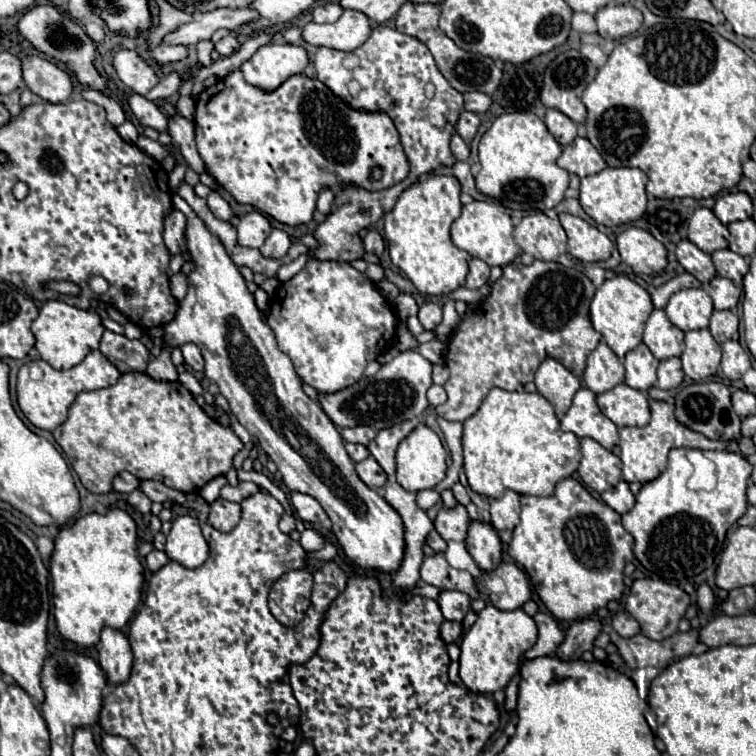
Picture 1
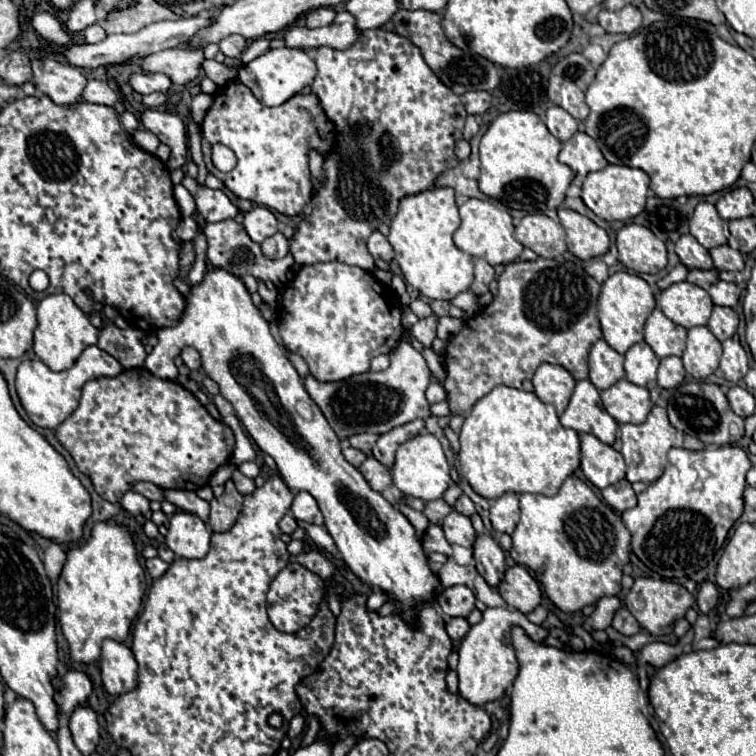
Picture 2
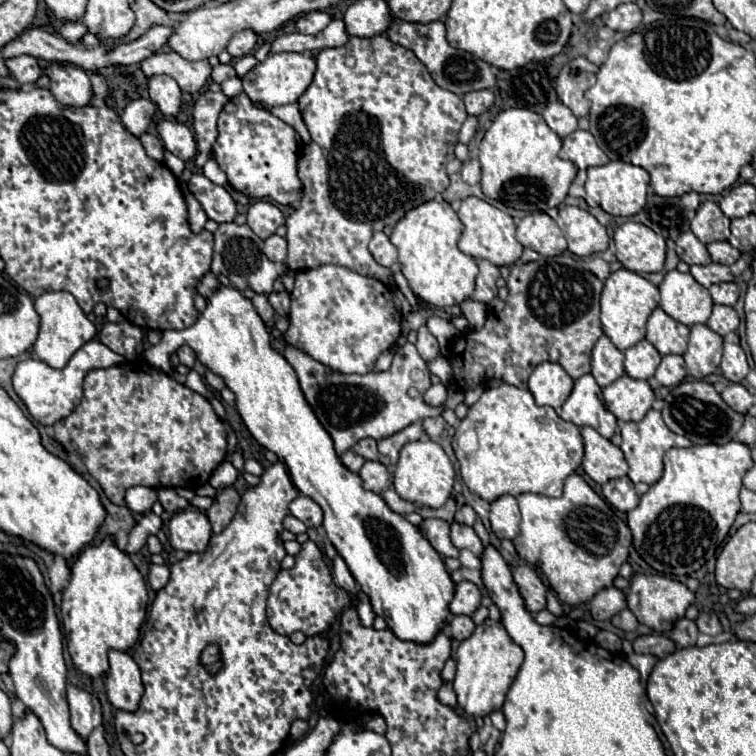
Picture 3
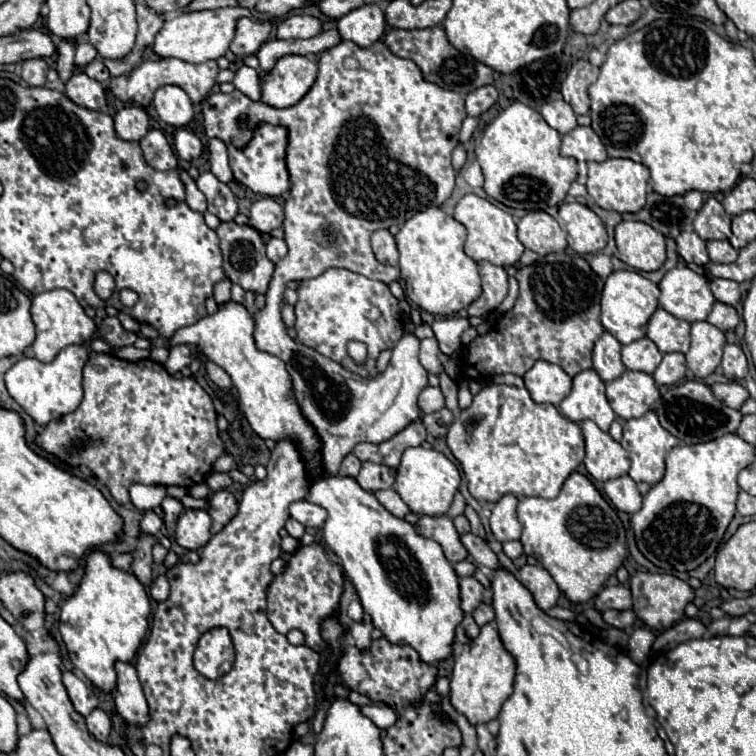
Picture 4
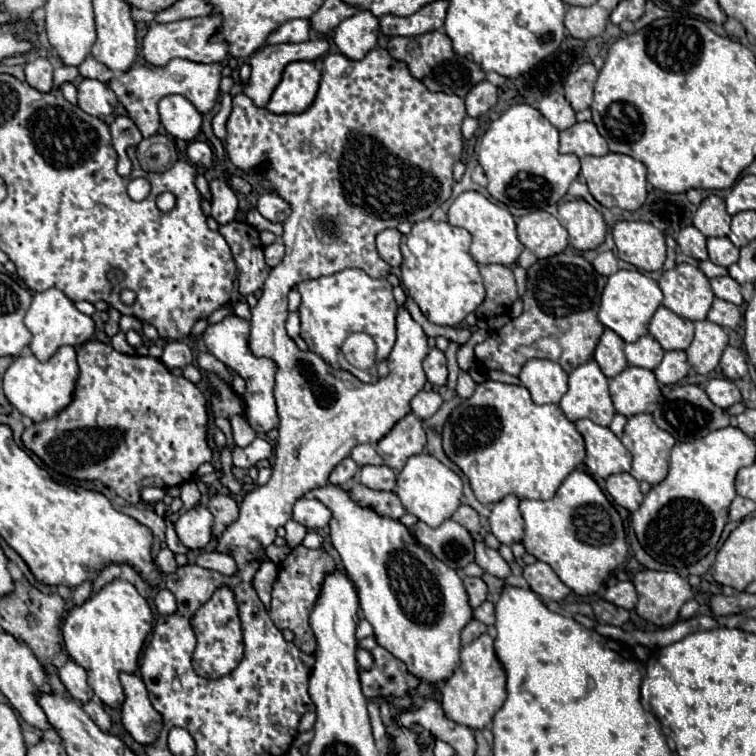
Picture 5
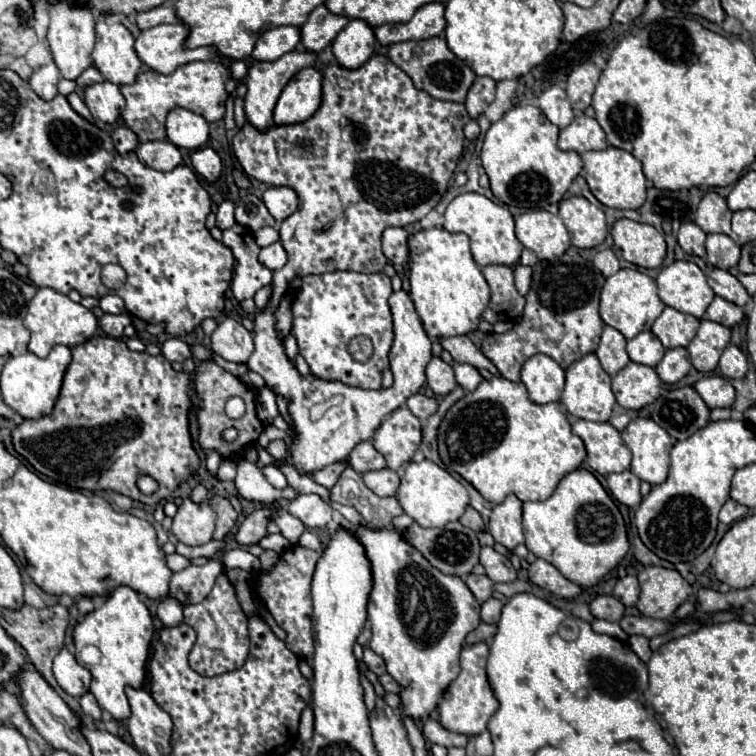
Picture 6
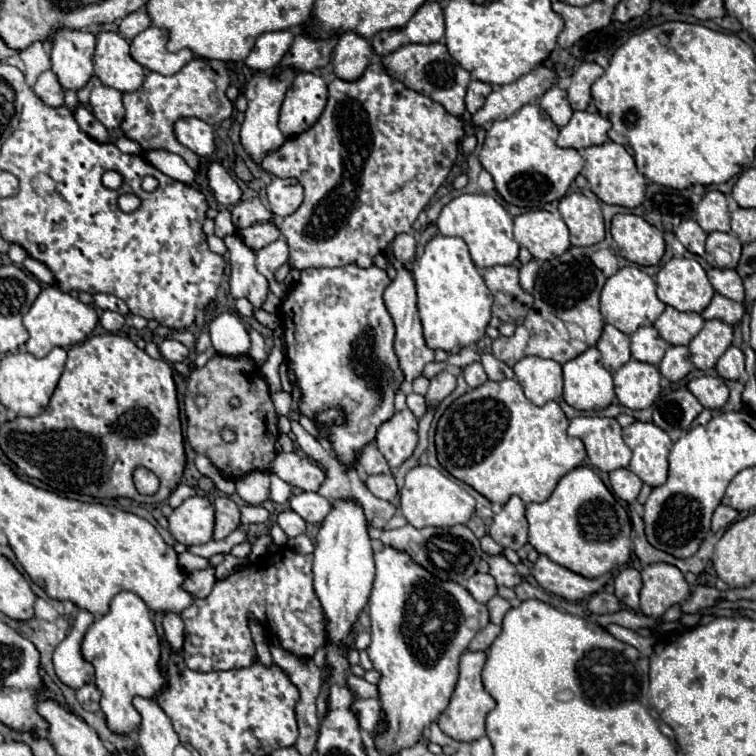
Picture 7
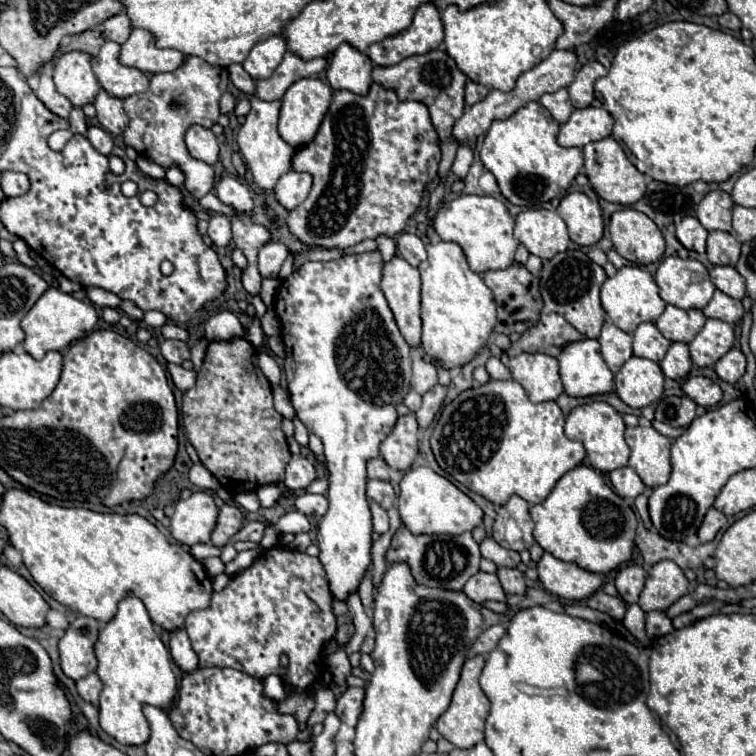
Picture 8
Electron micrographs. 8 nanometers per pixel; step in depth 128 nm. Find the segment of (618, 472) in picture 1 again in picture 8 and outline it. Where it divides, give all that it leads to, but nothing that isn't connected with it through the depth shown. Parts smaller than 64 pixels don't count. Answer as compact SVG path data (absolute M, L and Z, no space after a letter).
M596 400L576 406L566 416L566 426L564 426L564 432L570 440L582 440L586 460L592 468L596 468L600 472L612 472L612 470L628 464L630 448L624 442L624 430L626 430L626 424L622 420L622 414L618 414L610 404L596 402Z

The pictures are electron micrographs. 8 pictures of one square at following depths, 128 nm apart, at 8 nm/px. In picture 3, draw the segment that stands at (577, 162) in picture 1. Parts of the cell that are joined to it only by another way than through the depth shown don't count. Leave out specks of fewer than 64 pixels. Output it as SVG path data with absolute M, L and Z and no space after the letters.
M576 130L564 138L560 156L564 160L572 160L580 170L586 170L590 166L602 166L608 162L604 150L596 144L594 136L586 130Z

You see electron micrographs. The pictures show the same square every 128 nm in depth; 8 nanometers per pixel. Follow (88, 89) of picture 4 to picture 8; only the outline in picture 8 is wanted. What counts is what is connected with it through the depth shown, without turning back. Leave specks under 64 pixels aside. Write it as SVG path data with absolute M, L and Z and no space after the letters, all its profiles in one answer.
M100 90L98 96L96 96L94 106L96 106L96 112L98 112L96 118L98 118L98 122L102 124L102 128L106 132L110 132L114 136L124 134L124 130L128 126L128 116L126 116L126 112L122 108L120 98L114 98L114 96L106 94L104 90Z

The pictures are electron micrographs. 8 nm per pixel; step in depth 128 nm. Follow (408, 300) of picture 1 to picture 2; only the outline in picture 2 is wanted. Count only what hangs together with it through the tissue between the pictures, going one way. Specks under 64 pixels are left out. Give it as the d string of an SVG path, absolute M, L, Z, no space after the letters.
M412 300L410 308L412 308L412 312L414 312L418 318L428 318L428 316L434 314L434 310L430 308L430 304L426 304L426 302L422 302L422 300Z

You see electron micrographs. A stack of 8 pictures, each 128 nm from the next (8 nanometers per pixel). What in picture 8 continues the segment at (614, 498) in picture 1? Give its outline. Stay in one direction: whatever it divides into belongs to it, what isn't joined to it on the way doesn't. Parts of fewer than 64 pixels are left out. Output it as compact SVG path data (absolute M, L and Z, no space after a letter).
M628 466L612 470L612 472L610 472L610 482L612 482L614 490L616 490L622 498L636 498L636 496L642 494L644 488L646 488L644 482L640 480L640 476L638 476L632 468L628 468Z

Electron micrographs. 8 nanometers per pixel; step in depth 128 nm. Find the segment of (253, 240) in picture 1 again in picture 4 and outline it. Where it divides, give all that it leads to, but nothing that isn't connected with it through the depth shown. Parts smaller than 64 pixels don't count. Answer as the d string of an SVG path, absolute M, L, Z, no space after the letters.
M260 198L250 208L250 226L260 234L280 228L284 220L284 208L274 198Z

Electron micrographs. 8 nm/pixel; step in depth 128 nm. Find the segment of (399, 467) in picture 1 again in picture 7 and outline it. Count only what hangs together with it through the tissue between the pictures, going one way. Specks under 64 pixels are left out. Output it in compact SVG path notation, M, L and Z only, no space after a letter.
M416 466L406 474L406 482L400 492L400 502L402 502L400 512L414 528L424 528L424 526L448 528L464 524L472 518L476 506L476 500L464 488L460 488L456 482L452 482L432 466Z

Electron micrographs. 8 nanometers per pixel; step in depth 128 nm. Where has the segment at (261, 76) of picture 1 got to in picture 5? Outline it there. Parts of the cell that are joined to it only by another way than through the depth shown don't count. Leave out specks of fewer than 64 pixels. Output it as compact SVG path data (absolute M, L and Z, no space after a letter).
M292 62L286 66L266 110L272 114L300 114L316 98L321 72L312 62Z

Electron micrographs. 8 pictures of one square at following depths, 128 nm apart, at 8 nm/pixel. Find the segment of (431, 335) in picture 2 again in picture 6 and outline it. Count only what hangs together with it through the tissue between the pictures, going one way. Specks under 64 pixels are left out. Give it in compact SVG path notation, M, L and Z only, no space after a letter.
M436 356L430 360L430 364L426 368L426 382L432 388L432 392L438 396L446 396L448 392L452 392L458 386L452 366Z

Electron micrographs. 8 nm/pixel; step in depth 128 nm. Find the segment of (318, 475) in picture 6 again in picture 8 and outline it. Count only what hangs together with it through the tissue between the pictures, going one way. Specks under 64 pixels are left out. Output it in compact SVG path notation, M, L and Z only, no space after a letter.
M292 456L290 464L286 466L284 484L294 492L302 492L314 478L316 478L314 464L306 456Z

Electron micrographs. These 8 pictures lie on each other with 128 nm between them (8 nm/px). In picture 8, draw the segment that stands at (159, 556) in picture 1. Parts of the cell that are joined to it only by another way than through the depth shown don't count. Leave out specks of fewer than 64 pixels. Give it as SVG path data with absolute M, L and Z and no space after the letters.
M176 630L170 634L170 654L174 662L184 670L184 672L194 672L198 670L198 656L190 646L188 634L184 630Z

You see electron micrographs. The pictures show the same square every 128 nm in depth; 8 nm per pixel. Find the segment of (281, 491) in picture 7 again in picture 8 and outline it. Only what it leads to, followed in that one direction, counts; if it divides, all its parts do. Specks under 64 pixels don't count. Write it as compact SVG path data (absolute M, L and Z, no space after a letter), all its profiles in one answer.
M268 484L268 486L258 488L256 496L258 496L262 508L270 508L280 500L280 488L278 488L278 484Z

